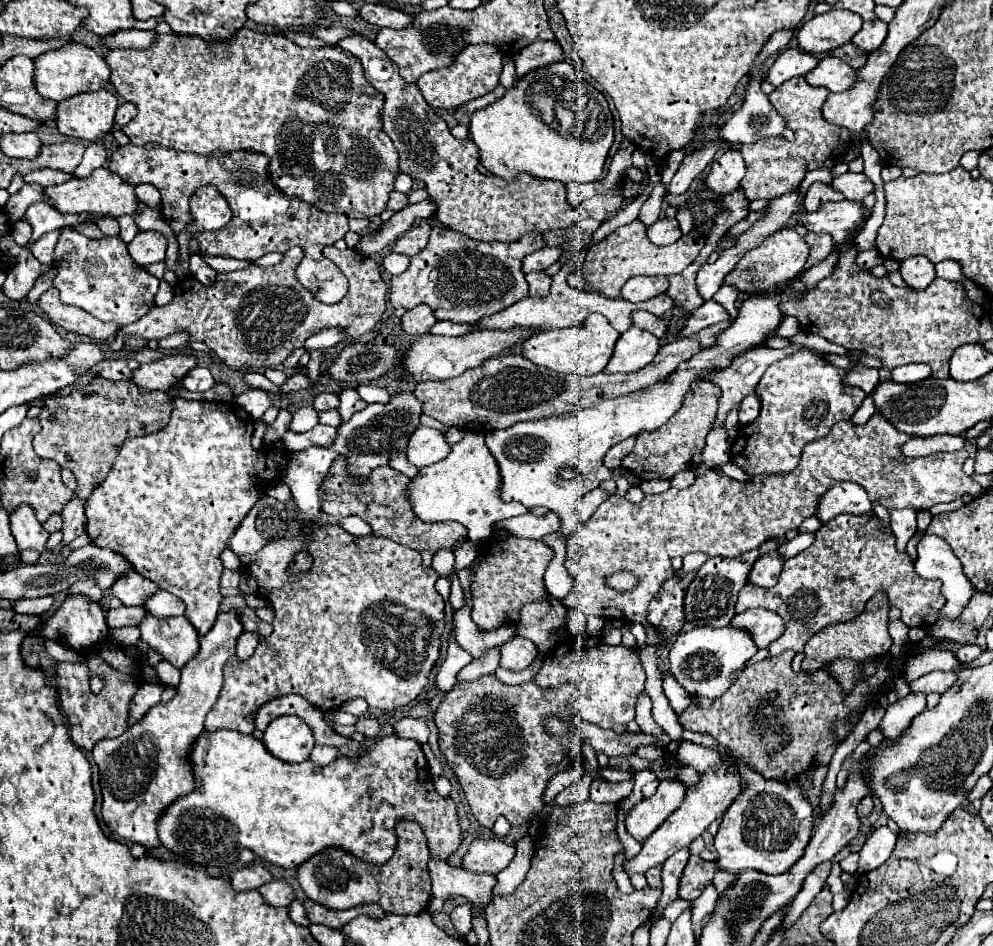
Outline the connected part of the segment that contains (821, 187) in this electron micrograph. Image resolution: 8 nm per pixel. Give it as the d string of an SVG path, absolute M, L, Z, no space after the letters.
M813 182L805 194L803 206L807 212L817 212L825 202L837 202L837 200L843 200L843 196L839 192L835 192L829 184Z

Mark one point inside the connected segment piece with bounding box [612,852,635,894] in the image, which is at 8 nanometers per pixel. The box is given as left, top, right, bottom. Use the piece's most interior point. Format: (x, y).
(623, 882)

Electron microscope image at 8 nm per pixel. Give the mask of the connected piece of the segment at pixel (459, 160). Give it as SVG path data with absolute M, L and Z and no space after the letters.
M349 34L343 40L339 40L339 46L343 50L349 50L361 60L365 78L371 80L371 84L383 92L385 106L383 106L383 128L393 140L395 148L399 150L399 168L401 172L409 174L411 178L417 178L425 182L429 196L435 200L437 210L435 218L447 226L453 228L473 240L497 240L497 242L515 242L521 236L529 232L549 232L559 228L569 228L575 222L581 220L579 213L569 202L565 184L561 182L545 182L543 178L533 178L531 174L519 174L517 182L505 182L503 178L497 178L495 174L481 174L477 170L477 146L473 140L457 140L451 136L449 126L441 116L437 116L431 106L421 96L419 88L415 84L407 84L401 76L397 66L389 60L386 54L373 42L369 42L361 34Z

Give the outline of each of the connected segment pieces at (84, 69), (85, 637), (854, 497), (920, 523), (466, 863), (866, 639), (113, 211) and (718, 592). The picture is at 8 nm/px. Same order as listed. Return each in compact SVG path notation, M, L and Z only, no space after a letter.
M69 44L65 48L49 50L49 52L35 58L33 84L35 84L35 90L43 98L61 102L65 98L71 98L73 94L81 94L81 92L89 92L89 90L101 90L109 82L109 74L111 74L109 66L105 64L105 60L95 50L91 50L83 44Z
M71 596L44 621L40 632L45 638L65 642L73 650L87 650L105 640L109 628L105 624L105 612L97 602Z
M839 482L829 488L817 506L817 516L821 522L829 522L839 514L871 514L873 504L867 492L855 482Z
M917 512L917 534L921 534L919 544L917 544L917 560L915 560L915 572L925 578L925 580L941 580L943 588L941 594L945 596L945 606L939 610L941 620L955 620L967 606L969 598L975 594L969 578L963 574L959 558L953 554L953 550L947 546L947 542L939 536L929 536L925 530L931 522L931 512Z
M475 840L463 856L463 868L471 872L489 872L497 874L515 856L515 846L509 846L501 840Z
M875 594L865 610L849 620L849 622L839 622L839 624L831 624L827 628L823 628L821 632L813 634L809 638L809 642L805 644L805 660L801 664L801 670L811 674L815 670L821 670L825 668L827 664L831 662L837 662L837 660L843 660L843 658L849 658L849 660L867 660L867 658L873 658L873 656L881 656L881 654L887 654L893 640L887 632L887 626L889 626L889 618L887 618L887 612L889 612L889 602L887 602L887 596L885 594Z
M97 168L89 178L71 178L59 186L47 186L43 188L43 194L47 200L53 202L53 208L63 214L79 214L79 212L95 212L95 214L109 214L109 216L121 216L121 214L133 214L135 212L135 192L133 186L123 182L117 174L111 174L107 168Z
M757 550L745 552L737 558L709 558L695 574L693 584L689 584L685 594L685 622L691 626L713 626L723 628L729 626L733 614L735 614L735 602L739 590L747 584L747 574L753 566L753 562L759 558Z

